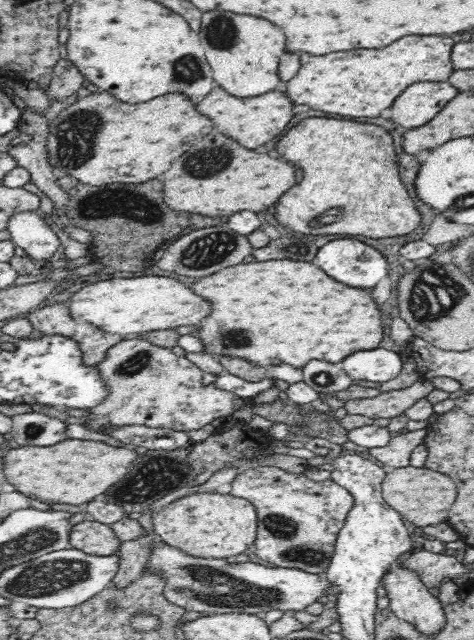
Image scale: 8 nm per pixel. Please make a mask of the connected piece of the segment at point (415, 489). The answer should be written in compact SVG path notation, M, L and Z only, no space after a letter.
M415 466L387 469L381 486L381 493L386 504L398 511L408 522L418 528L434 526L447 522L450 509L457 499L458 485L441 472Z

